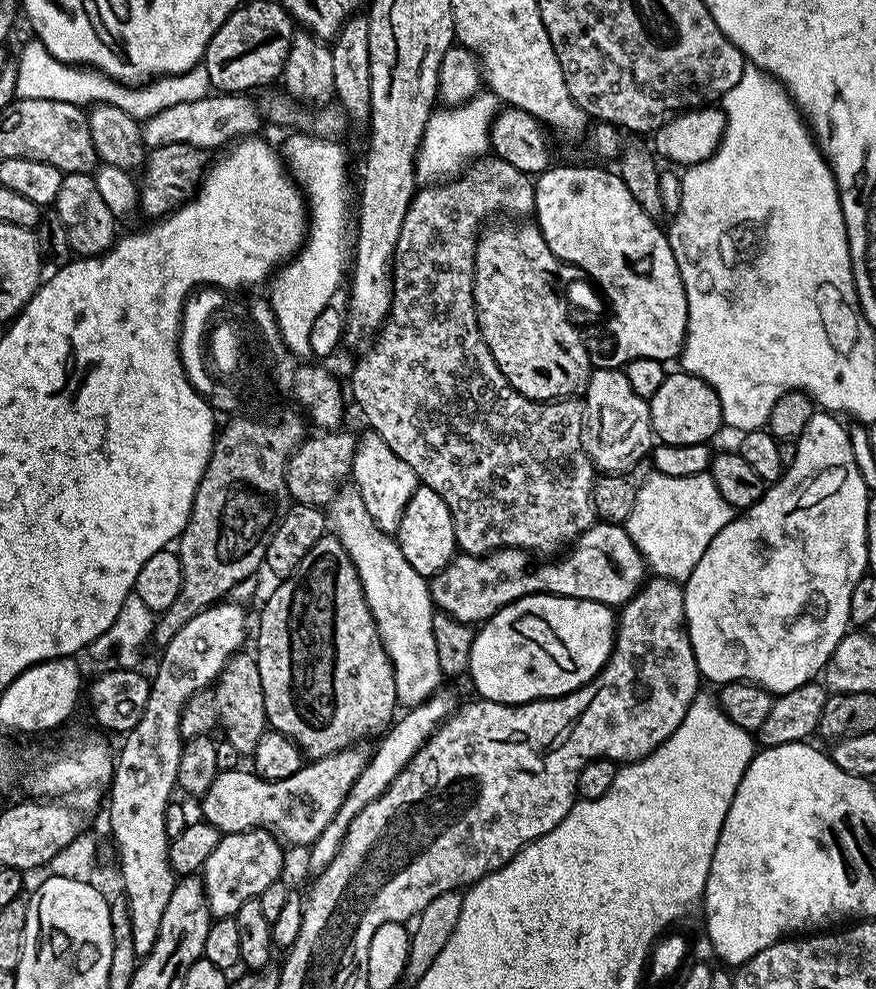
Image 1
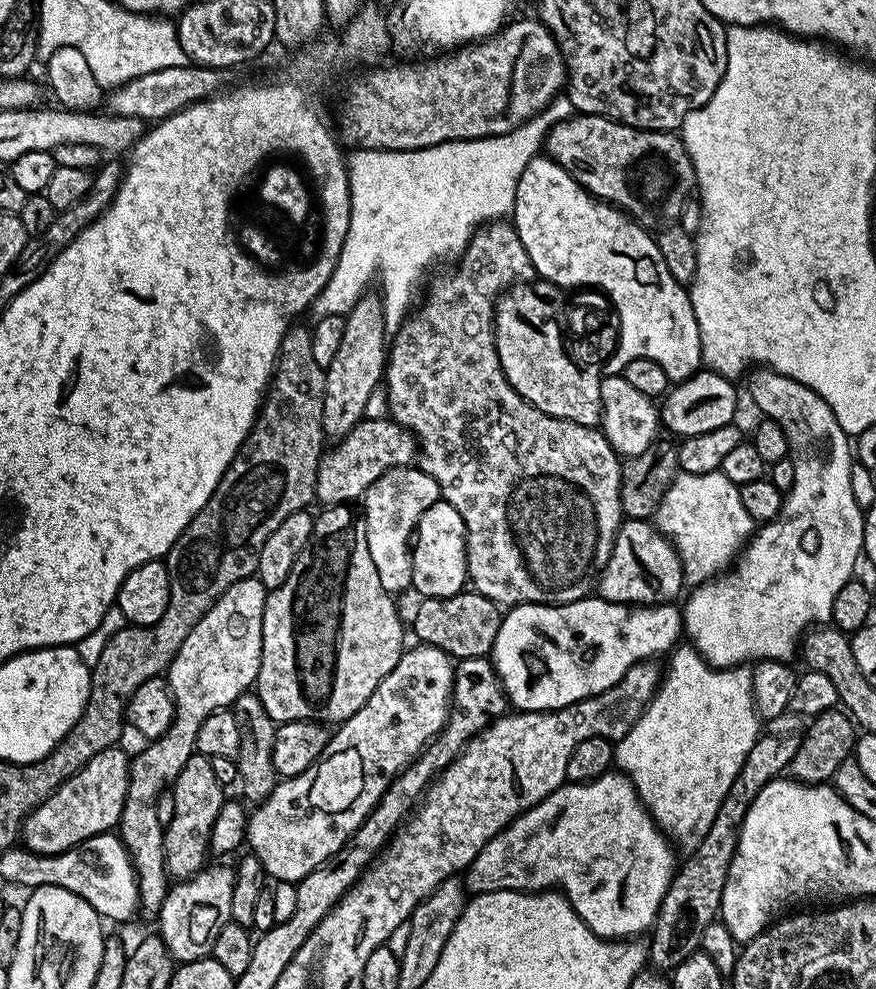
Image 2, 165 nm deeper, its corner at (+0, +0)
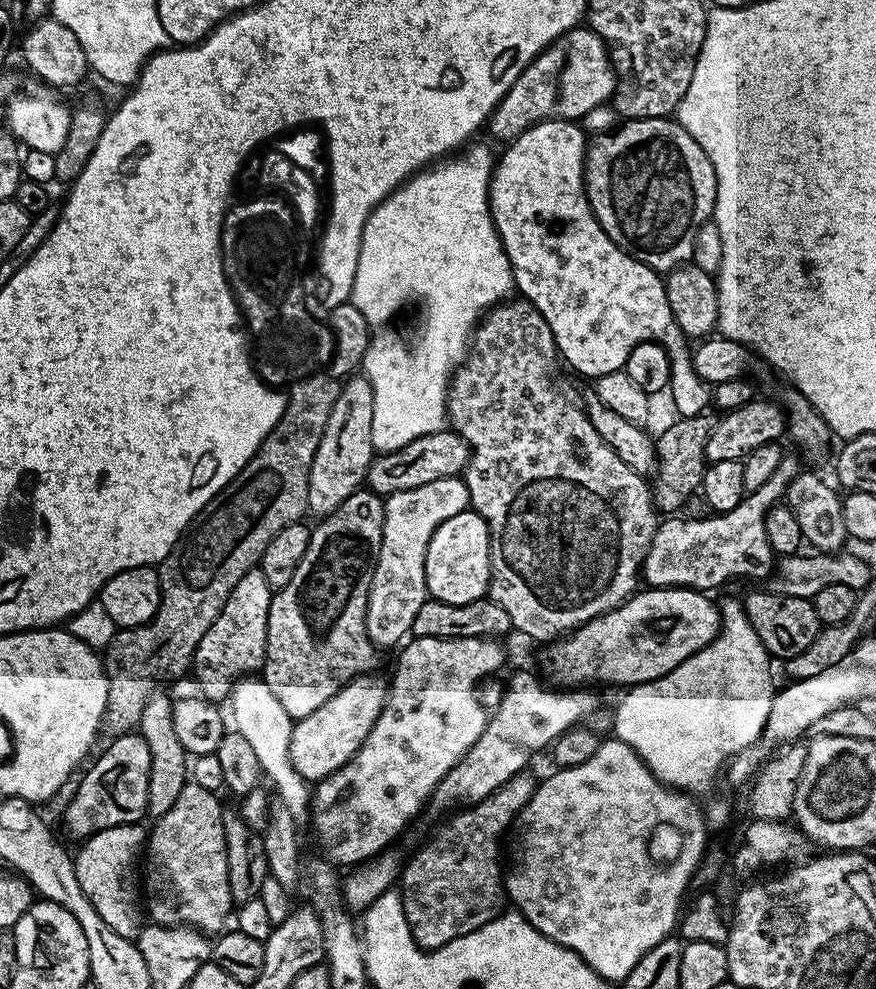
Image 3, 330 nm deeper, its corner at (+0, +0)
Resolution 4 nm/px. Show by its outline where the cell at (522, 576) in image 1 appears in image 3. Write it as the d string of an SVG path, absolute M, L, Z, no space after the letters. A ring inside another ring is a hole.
M785 455L770 482L762 482L758 490L747 493L734 510L707 514L701 520L683 520L680 514L661 519L644 555L643 583L653 588L709 590L726 583L731 576L767 577L774 568L774 553L770 542L766 542L764 519L774 505L785 499L788 483L797 471L795 458Z

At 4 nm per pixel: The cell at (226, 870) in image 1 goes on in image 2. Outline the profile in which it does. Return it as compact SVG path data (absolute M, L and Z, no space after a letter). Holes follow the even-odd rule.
M205 866L187 880L173 883L160 907L158 935L168 948L173 961L187 962L205 959L212 951L218 930L230 923L230 901L234 899L235 871Z

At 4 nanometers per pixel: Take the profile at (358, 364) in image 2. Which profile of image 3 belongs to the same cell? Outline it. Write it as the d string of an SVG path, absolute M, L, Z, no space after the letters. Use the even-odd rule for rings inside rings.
M353 374L343 381L338 402L334 402L334 410L330 410L330 422L326 422L326 430L322 434L322 442L314 454L314 462L310 470L310 486L308 487L308 512L316 518L329 516L350 494L354 494L365 483L368 468L374 459L372 447L372 423L374 422L374 390L367 376Z

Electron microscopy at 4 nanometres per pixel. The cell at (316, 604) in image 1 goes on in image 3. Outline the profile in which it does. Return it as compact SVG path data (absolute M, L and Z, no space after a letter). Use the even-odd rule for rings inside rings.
M358 490L354 494L350 494L350 498L346 498L346 502L342 502L342 506L338 506L338 510L323 517L317 524L320 525L315 525L312 528L310 546L306 546L306 554L302 554L302 562L298 562L298 570L294 570L294 578L290 578L290 582L286 582L286 586L273 595L268 611L262 679L270 686L274 698L278 698L278 702L282 702L286 714L290 714L293 721L306 718L306 714L314 714L314 710L318 710L318 706L322 706L322 702L326 702L334 694L338 694L338 690L342 690L356 676L371 673L375 669L372 667L376 664L376 652L378 653L377 645L373 644L366 630L366 606L368 605L368 595L372 589L372 575L376 569L376 559L380 557L380 547L382 546L384 500L371 490Z

